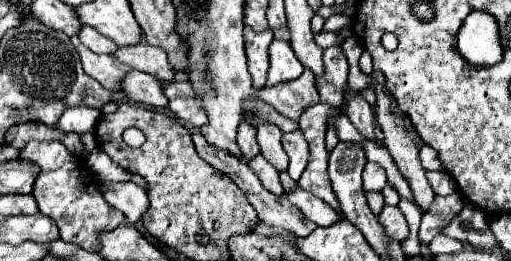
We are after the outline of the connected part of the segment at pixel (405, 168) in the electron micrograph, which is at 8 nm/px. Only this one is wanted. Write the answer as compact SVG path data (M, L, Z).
M372 82L376 90L376 108L378 108L378 122L382 126L382 132L386 136L386 148L390 156L394 158L398 170L402 176L410 182L410 188L414 192L416 204L426 212L434 200L434 192L424 176L424 168L420 166L418 158L418 146L410 140L408 130L404 126L404 118L390 112L392 98Z

